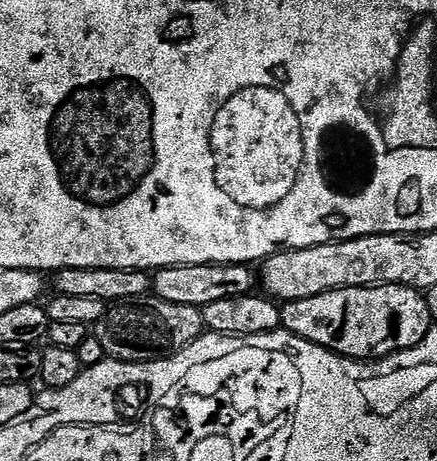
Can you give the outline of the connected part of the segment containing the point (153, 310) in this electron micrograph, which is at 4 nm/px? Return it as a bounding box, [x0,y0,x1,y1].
[92,296,203,362]

